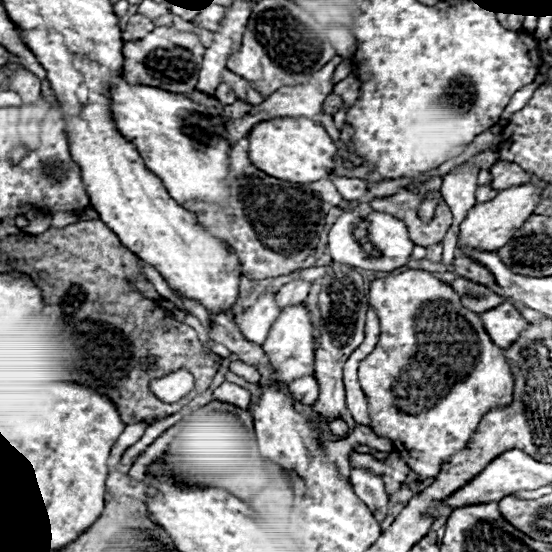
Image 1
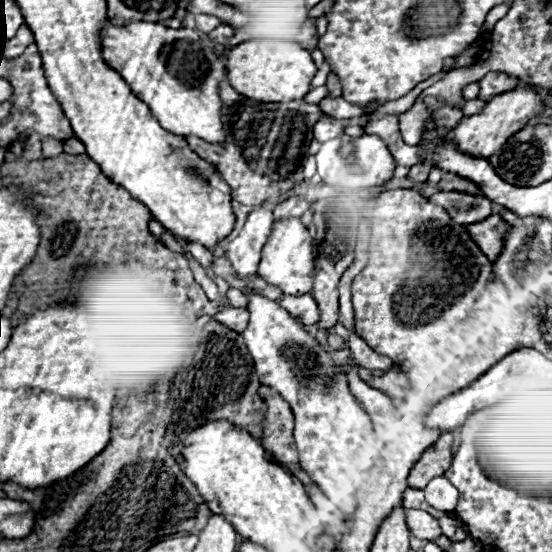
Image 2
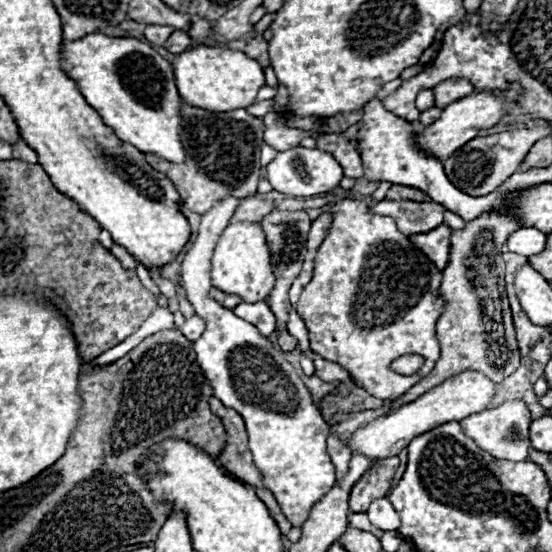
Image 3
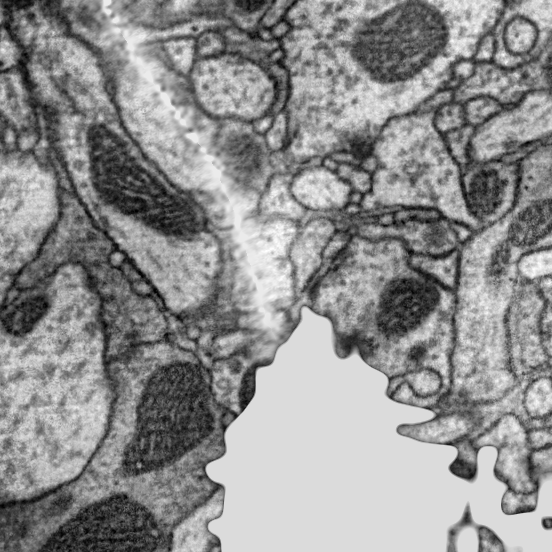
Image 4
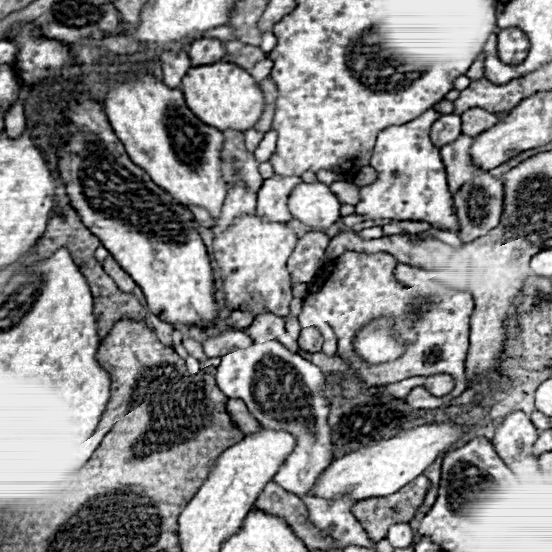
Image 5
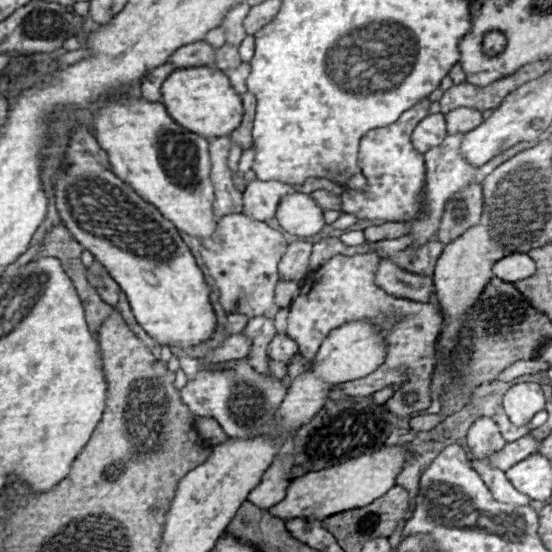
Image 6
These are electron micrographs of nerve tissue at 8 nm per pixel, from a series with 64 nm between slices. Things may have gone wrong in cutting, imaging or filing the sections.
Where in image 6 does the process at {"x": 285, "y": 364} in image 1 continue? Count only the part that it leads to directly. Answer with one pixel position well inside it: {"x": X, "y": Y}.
{"x": 243, "y": 254}

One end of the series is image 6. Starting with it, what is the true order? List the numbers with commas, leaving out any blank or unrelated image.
6, 5, 4, 3, 2, 1

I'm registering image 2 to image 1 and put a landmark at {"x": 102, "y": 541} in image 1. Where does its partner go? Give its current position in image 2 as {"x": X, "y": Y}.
{"x": 107, "y": 475}

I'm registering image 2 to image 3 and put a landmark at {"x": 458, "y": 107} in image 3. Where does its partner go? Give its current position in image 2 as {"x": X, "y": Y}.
{"x": 507, "y": 98}

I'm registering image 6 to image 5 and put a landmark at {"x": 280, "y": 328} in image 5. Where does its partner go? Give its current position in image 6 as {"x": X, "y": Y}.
{"x": 270, "y": 334}

